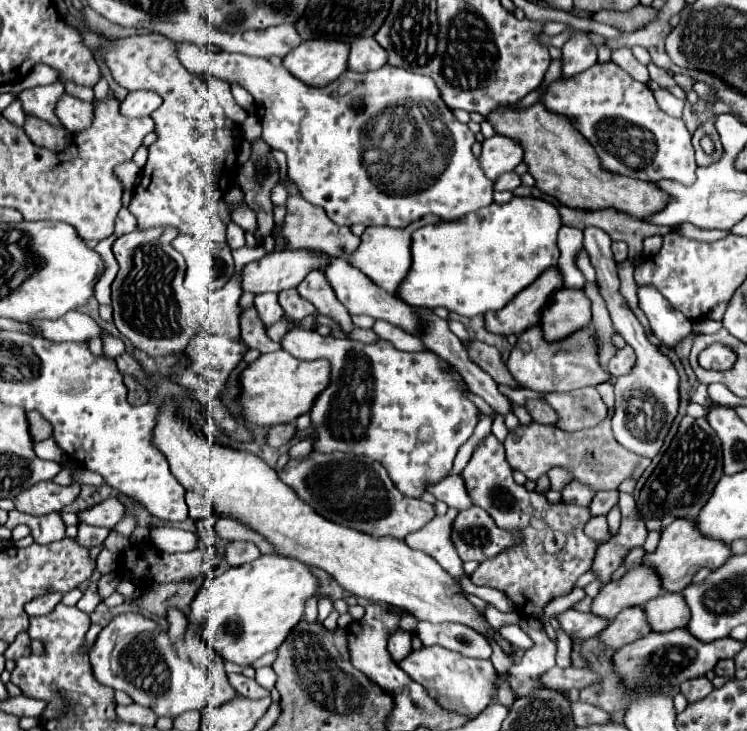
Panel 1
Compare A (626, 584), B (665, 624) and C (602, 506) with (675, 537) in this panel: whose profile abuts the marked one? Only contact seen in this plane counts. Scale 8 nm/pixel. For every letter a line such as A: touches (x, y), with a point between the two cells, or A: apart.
A: touches (656, 573)
B: touches (673, 591)
C: apart

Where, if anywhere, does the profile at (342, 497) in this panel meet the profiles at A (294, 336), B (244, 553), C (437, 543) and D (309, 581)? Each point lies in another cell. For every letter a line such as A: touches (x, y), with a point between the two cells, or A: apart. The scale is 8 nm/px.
A: touches (373, 460)
B: apart
C: touches (420, 528)
D: apart

